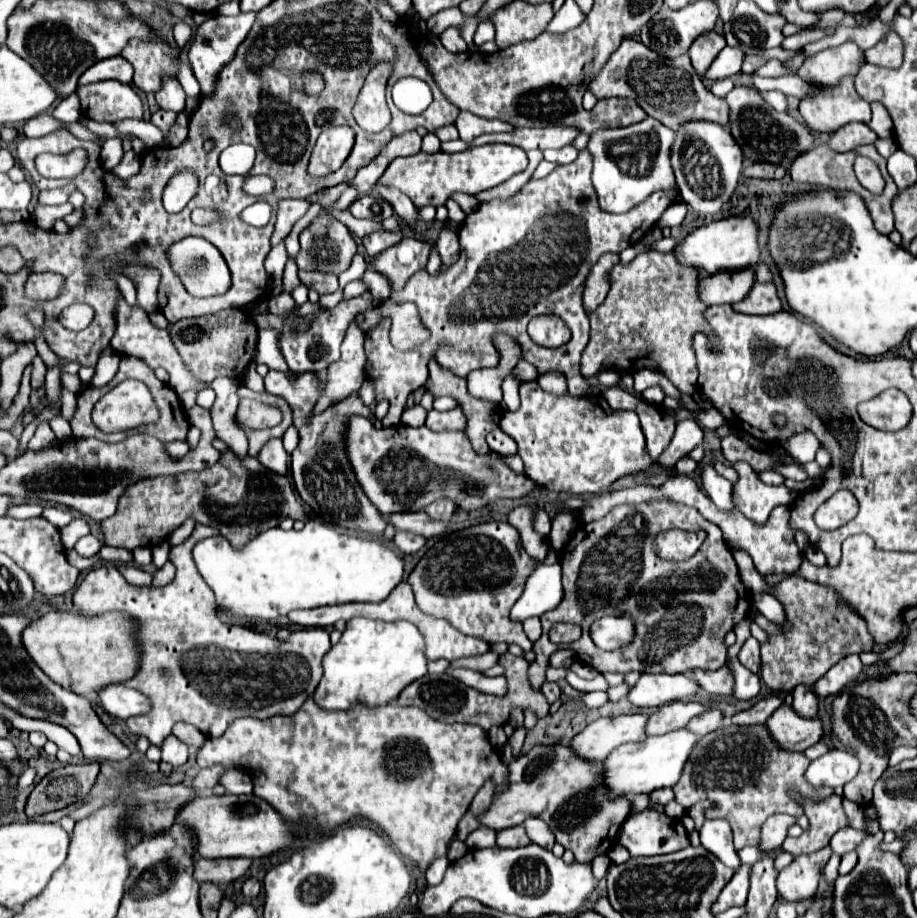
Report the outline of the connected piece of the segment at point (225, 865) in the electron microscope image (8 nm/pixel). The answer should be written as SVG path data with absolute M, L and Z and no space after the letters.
M197 858L195 860L195 878L199 882L217 882L221 886L227 886L229 882L235 882L243 878L253 860L249 858L217 858L217 860L207 860L207 858Z

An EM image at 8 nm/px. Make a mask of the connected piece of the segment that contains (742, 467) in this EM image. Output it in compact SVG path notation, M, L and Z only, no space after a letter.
M735 462L733 468L739 472L739 480L733 486L733 502L751 522L765 522L775 506L793 502L785 486L763 484L747 462Z

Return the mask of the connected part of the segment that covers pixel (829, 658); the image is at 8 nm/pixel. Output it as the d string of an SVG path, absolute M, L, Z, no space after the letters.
M733 550L733 558L739 566L741 582L751 590L751 594L767 592L775 596L785 610L785 624L775 624L781 634L769 634L761 644L761 680L767 688L775 692L791 692L797 684L815 684L841 658L871 652L875 648L865 620L845 600L841 600L833 588L809 582L799 574L783 578L777 586L765 586L765 576L757 574L749 554Z

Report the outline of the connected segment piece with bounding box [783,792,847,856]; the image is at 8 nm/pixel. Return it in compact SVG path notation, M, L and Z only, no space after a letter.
M797 792L797 802L803 804L805 808L805 816L811 822L811 828L807 832L803 832L799 838L785 838L783 842L783 850L793 854L793 856L801 856L801 854L813 854L821 848L825 848L831 840L831 836L845 828L847 818L845 812L841 808L841 796L831 794L823 800L813 800L809 796L803 796Z

